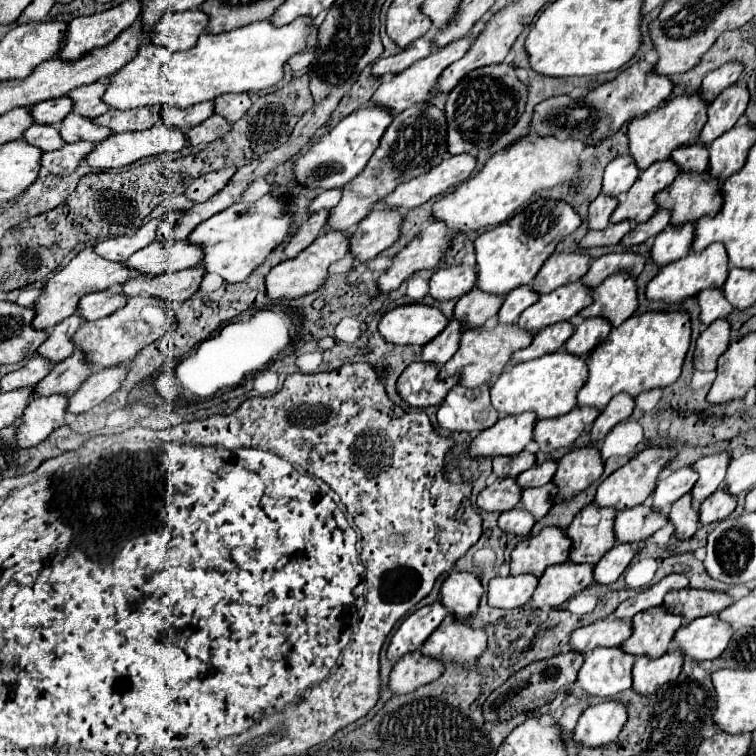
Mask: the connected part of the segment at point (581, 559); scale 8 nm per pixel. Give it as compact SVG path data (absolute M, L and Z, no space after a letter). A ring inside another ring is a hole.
M593 504L583 508L567 528L567 536L573 542L569 560L575 564L597 564L615 544L613 518L615 512L611 508L595 508Z

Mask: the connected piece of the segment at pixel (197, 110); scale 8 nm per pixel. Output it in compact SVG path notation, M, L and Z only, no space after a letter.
M195 104L191 108L167 108L163 106L163 122L173 126L173 128L181 128L183 132L187 132L187 126L193 128L195 124L201 124L203 120L207 120L209 116L213 116L213 106L215 104Z

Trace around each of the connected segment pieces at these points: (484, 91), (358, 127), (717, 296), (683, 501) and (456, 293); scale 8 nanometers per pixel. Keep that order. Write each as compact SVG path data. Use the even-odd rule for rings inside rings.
M513 62L477 68L447 94L445 114L449 124L449 154L471 152L473 148L489 148L497 138L517 124L525 112L529 88L517 78L515 70L517 66Z
M367 104L365 108L359 108L345 116L333 130L323 134L319 142L313 144L309 152L297 158L295 162L295 178L301 186L309 188L343 188L349 180L359 176L363 168L367 166L367 160L371 158L371 152L379 146L379 140L383 132L387 130L387 124L391 124L393 112L389 108L379 108L379 104Z
M711 288L711 290L703 290L697 294L697 302L701 308L699 320L709 326L713 320L717 318L725 318L733 308L731 304L727 304L727 300L723 298L723 292L719 288Z
M691 496L679 498L669 512L669 522L675 526L675 538L677 540L689 540L697 528L699 528L699 514L691 506Z
M451 266L437 270L429 280L429 296L435 300L461 298L475 286L477 272L469 266Z

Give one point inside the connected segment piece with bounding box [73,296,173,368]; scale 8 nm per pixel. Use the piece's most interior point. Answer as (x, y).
(115, 339)

